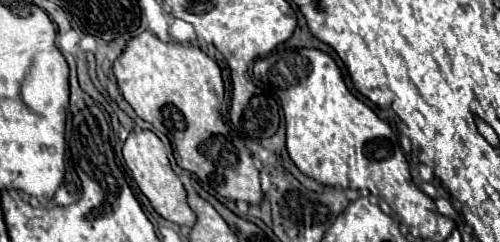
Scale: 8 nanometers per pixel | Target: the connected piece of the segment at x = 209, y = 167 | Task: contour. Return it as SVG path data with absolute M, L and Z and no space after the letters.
M143 32L127 44L127 50L115 60L113 72L115 72L117 84L123 92L123 98L131 104L131 108L137 112L137 116L141 120L153 124L171 142L175 142L177 166L189 170L191 174L197 174L197 178L201 182L209 184L217 194L221 194L223 198L227 198L231 202L243 200L251 206L261 204L261 200L265 198L265 192L261 188L259 170L253 164L251 152L247 150L245 142L221 118L223 80L221 80L221 68L217 66L217 62L213 58L209 58L205 52L201 52L195 46L161 42L155 34Z

